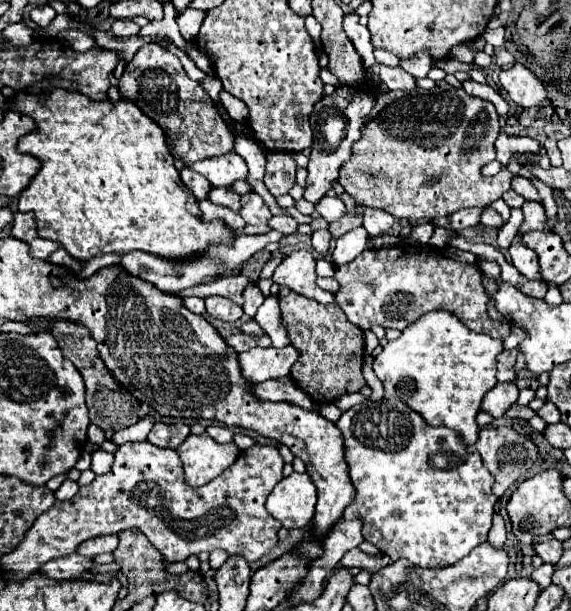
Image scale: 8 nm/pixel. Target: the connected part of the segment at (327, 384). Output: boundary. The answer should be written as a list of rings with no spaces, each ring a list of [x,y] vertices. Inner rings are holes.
[[[280,287],[278,299],[290,343],[296,349],[312,349],[312,353],[300,353],[296,365],[292,365],[292,377],[312,397],[312,401],[324,405],[344,393],[360,391],[366,385],[362,377],[364,333],[346,319],[336,303],[322,305],[294,293],[288,287]]]

